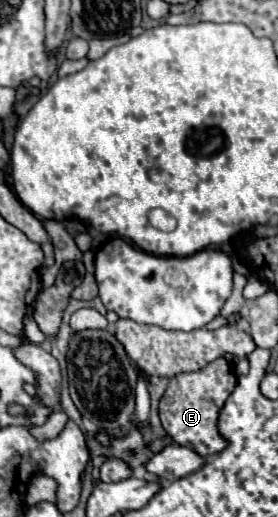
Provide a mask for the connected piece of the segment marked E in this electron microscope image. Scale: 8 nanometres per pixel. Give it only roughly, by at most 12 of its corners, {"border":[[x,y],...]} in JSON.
{"border":[[224,358],[170,378],[162,428],[202,458],[222,452],[216,422],[236,376]]}

